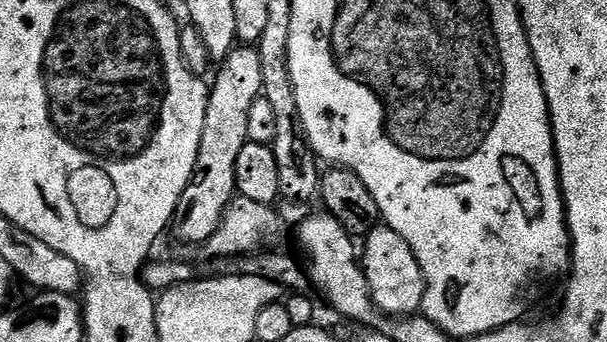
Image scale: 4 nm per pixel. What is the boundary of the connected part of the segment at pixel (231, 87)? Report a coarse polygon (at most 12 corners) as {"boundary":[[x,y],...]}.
{"boundary":[[259,48],[232,49],[210,85],[192,181],[171,236],[203,246],[237,196]]}

